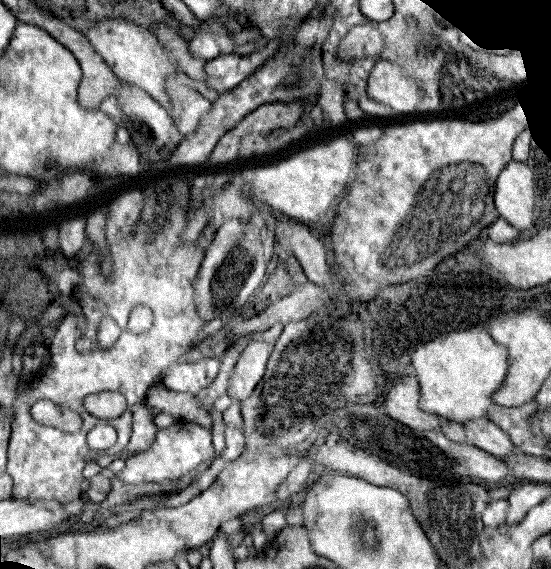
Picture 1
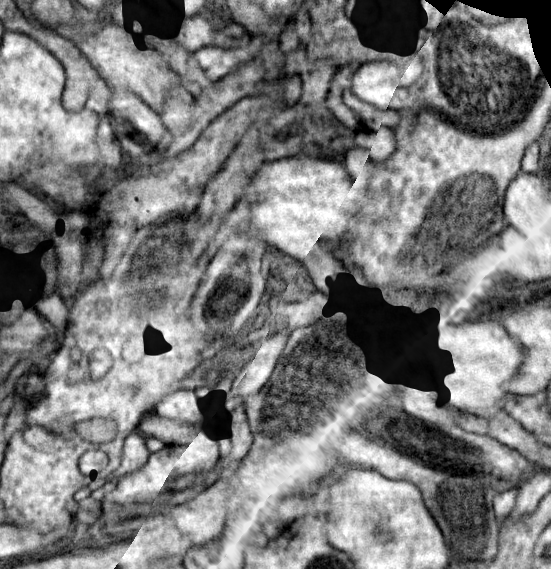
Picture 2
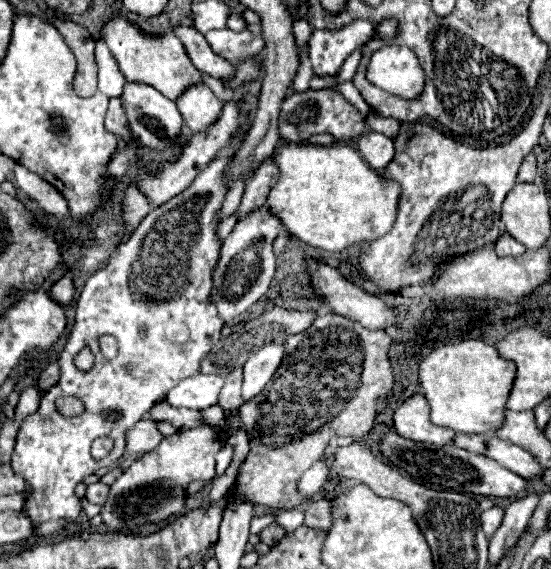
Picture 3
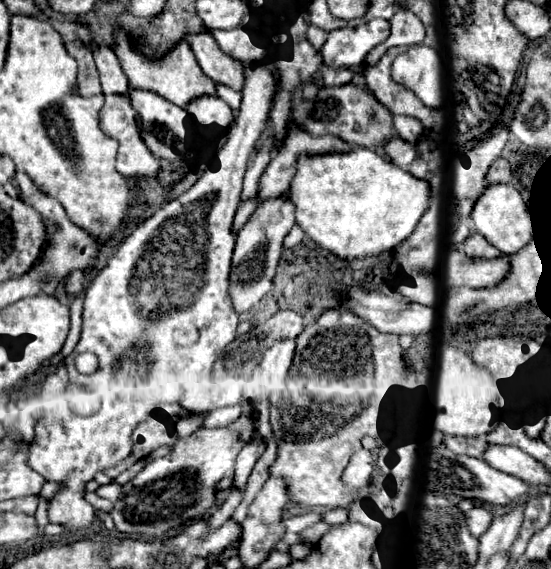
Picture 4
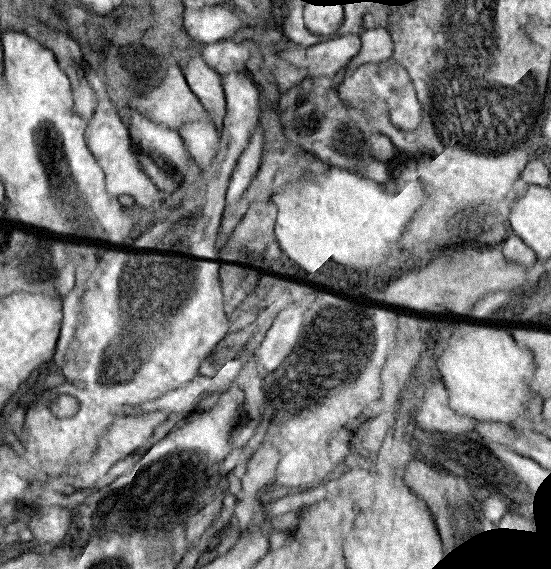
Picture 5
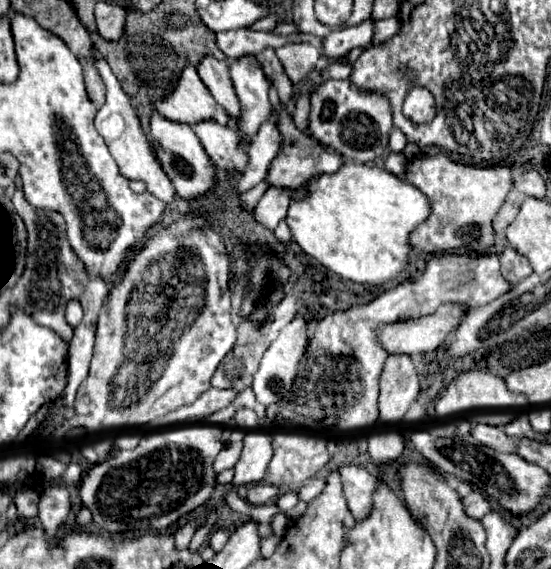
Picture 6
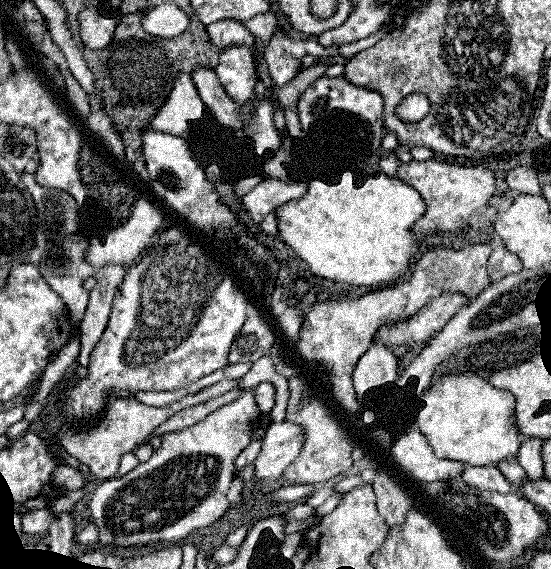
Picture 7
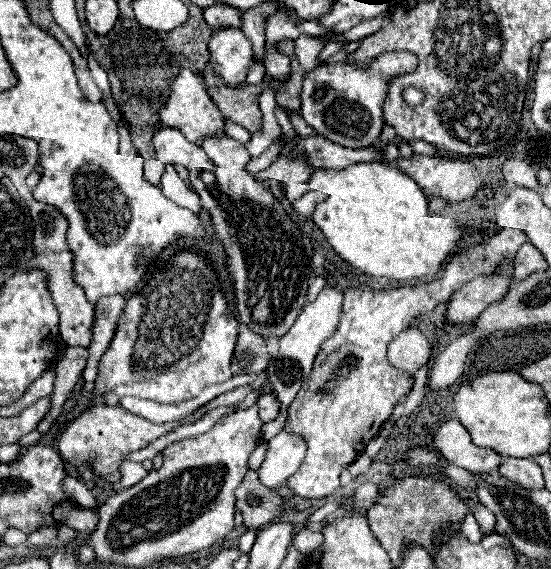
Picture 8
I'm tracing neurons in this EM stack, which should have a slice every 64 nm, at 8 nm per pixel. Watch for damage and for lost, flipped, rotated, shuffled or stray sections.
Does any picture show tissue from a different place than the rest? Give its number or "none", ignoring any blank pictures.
none

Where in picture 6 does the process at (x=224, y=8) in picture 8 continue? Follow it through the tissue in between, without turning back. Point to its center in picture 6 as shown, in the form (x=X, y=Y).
(x=243, y=41)

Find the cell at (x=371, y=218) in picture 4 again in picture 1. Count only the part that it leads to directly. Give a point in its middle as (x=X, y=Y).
(x=301, y=166)

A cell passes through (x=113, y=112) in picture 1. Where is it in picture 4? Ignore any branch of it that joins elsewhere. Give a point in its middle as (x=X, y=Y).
(x=114, y=80)

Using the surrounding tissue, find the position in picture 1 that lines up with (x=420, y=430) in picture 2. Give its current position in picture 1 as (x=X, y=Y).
(x=407, y=439)

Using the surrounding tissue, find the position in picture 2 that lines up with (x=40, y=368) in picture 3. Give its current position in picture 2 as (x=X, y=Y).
(x=29, y=384)

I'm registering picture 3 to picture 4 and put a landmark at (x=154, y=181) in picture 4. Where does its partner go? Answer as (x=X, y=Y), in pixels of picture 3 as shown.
(x=151, y=180)

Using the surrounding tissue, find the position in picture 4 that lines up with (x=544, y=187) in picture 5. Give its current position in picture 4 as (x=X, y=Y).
(x=511, y=186)

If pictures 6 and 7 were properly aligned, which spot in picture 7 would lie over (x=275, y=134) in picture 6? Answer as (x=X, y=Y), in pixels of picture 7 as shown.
(x=262, y=134)

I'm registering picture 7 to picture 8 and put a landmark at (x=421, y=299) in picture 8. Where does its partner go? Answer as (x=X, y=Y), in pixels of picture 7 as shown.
(x=393, y=309)

